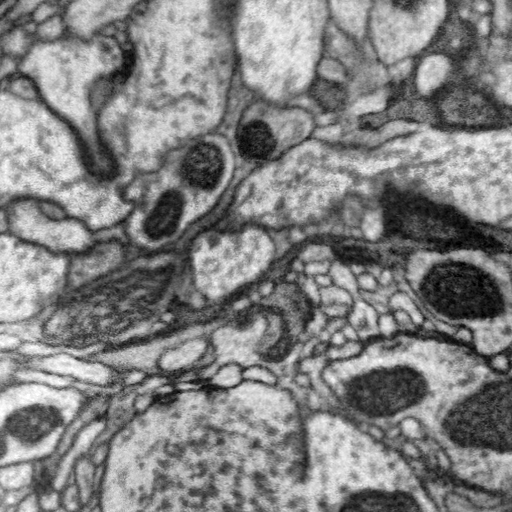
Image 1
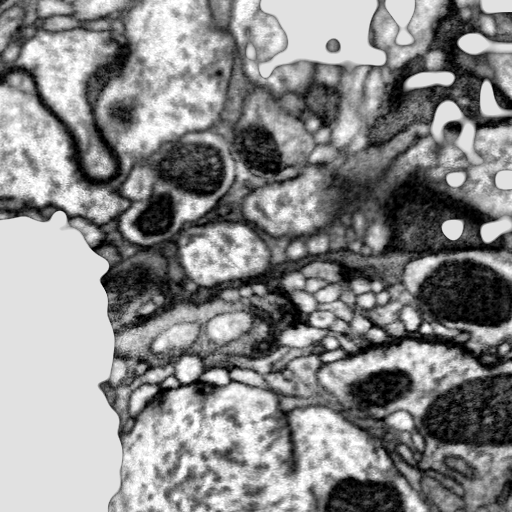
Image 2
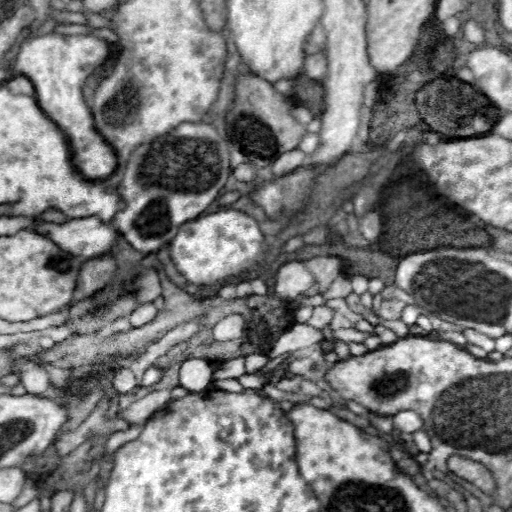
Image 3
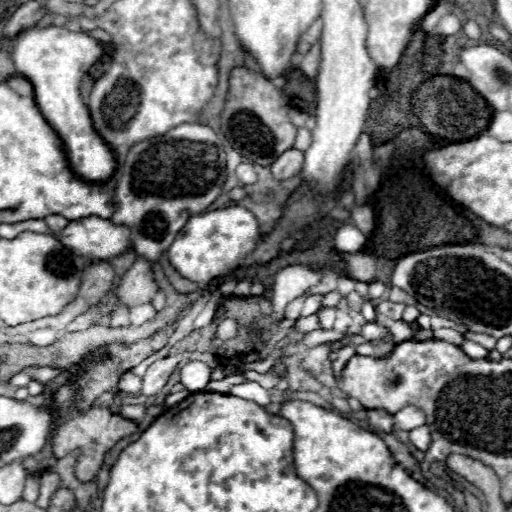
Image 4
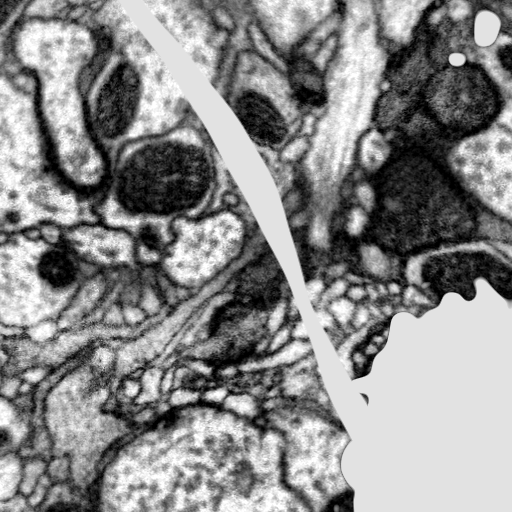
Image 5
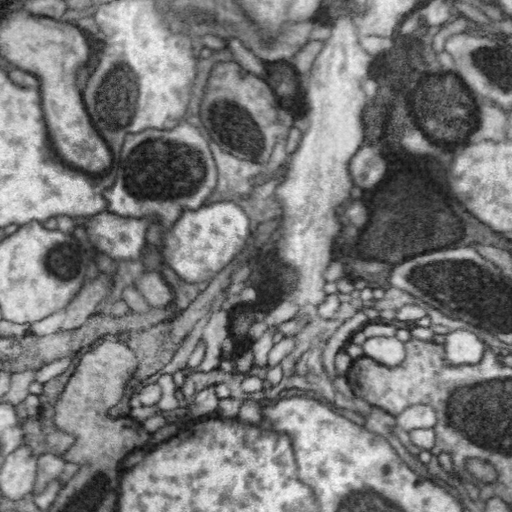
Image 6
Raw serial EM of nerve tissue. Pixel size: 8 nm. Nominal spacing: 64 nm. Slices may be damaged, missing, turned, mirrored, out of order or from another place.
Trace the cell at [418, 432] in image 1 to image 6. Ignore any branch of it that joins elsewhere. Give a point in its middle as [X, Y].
[422, 416]

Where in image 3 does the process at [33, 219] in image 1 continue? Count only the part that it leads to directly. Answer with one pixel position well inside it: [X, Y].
[89, 237]

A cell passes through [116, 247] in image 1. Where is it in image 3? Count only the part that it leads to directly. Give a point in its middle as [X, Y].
[95, 274]

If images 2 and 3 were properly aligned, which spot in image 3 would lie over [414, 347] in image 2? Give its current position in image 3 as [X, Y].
[413, 344]

